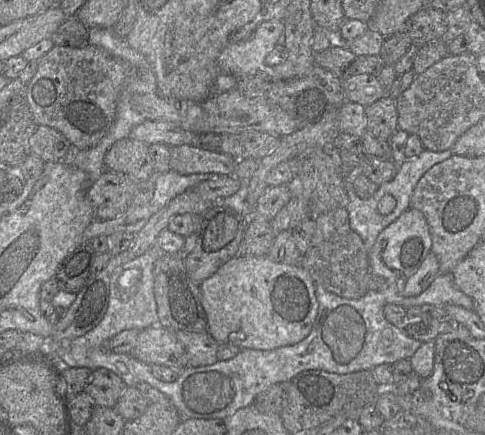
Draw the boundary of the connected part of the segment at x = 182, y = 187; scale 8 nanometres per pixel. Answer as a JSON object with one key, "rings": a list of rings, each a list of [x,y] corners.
{"rings":[[[172,169],[165,173],[155,174],[152,179],[154,183],[154,195],[149,204],[160,210],[173,198],[194,188],[202,181],[215,180],[221,176],[228,175],[214,173],[181,175]]]}

